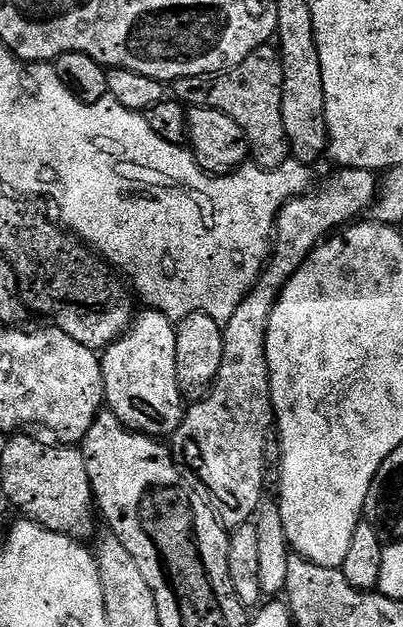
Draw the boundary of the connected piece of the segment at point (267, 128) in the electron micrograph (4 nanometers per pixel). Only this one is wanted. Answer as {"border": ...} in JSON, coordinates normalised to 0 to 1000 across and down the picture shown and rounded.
{"border":[[[687,75],[640,77],[596,105],[568,108],[536,121],[459,121],[429,129],[427,147],[439,158],[471,169],[541,172],[605,214],[620,228],[620,239],[638,266],[692,268],[707,255],[722,254],[715,214],[705,207],[705,105],[700,86]]]}

